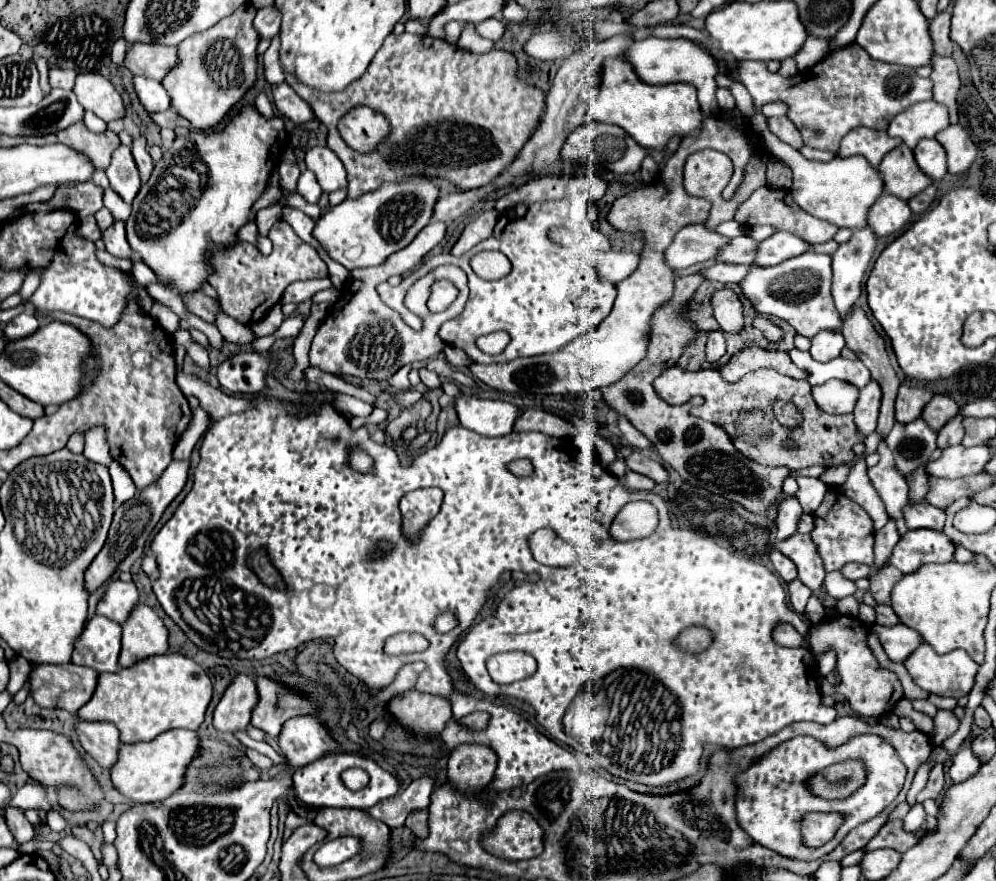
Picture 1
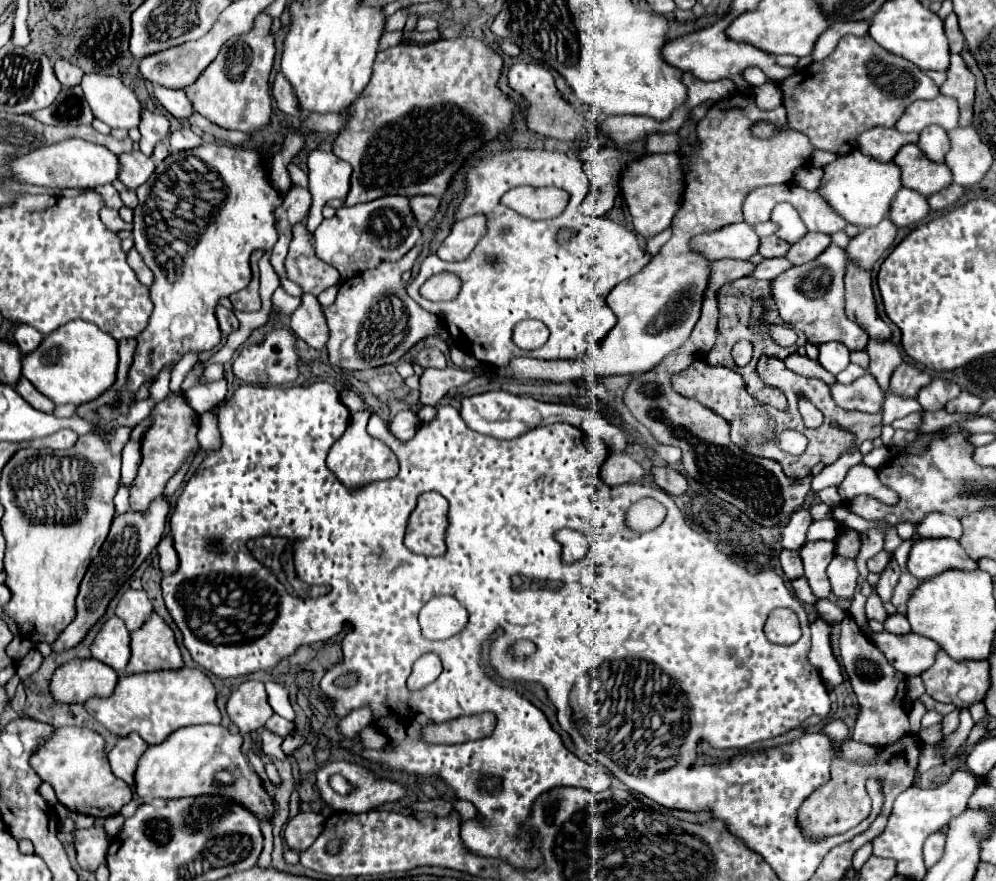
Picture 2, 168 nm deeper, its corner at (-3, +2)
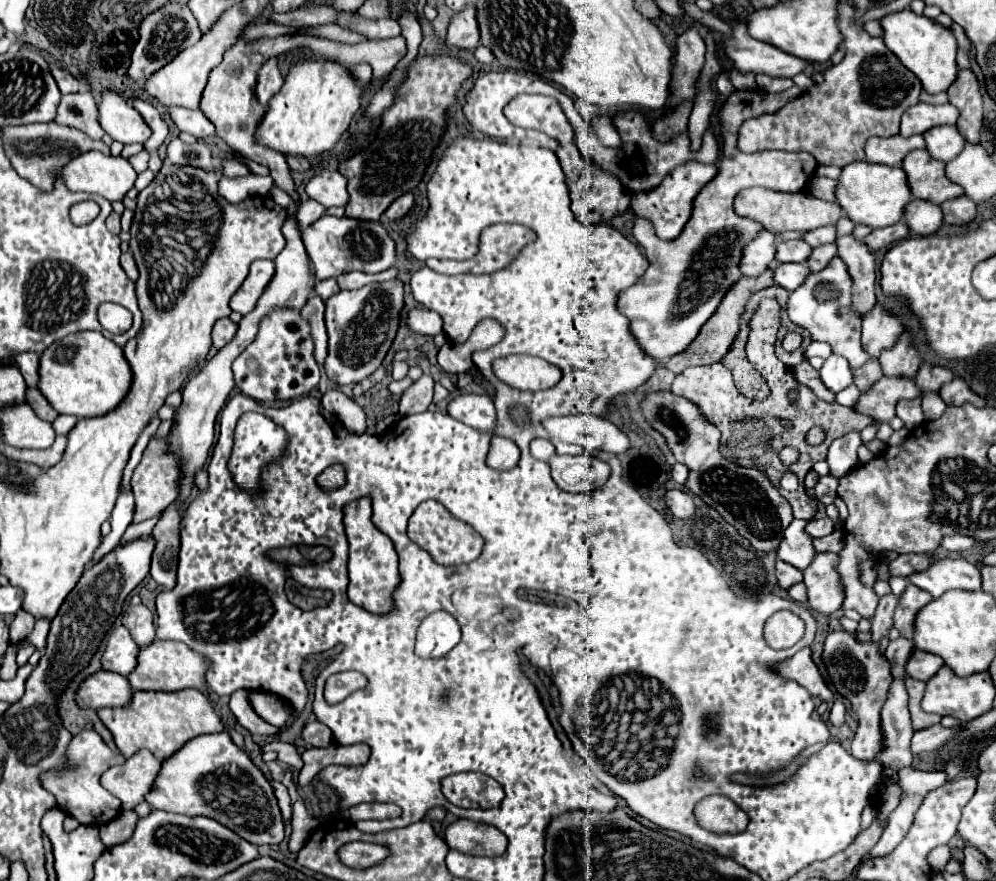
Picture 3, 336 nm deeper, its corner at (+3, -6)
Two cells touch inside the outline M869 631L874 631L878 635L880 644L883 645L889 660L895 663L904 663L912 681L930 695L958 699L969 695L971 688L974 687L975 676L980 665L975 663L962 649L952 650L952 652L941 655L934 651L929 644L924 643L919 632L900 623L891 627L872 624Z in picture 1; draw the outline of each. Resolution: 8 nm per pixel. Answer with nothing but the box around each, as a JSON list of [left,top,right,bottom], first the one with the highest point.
[[869,623,924,663],[904,643,980,699]]

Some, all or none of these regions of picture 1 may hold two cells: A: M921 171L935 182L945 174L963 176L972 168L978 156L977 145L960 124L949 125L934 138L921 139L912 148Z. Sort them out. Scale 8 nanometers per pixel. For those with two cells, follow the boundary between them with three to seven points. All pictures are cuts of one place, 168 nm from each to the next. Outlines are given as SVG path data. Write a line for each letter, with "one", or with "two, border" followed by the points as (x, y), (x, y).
A: two, border (935, 138), (944, 149), (946, 170), (948, 172)

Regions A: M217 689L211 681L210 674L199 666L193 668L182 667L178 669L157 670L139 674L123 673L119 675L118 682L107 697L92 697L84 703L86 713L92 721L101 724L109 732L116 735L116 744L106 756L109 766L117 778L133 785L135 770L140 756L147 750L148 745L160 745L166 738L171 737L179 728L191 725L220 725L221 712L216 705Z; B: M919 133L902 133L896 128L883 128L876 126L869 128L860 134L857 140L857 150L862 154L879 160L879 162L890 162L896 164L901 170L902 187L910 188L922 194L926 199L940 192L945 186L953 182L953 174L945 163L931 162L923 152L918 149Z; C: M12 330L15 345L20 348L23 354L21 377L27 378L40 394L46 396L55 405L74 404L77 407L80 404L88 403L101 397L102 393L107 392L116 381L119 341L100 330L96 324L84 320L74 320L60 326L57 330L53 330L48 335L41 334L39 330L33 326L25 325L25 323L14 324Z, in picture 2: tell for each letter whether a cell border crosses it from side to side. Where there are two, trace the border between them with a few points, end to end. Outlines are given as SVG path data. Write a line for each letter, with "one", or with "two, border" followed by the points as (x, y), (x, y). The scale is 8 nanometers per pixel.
A: two, border (117, 737), (135, 731), (149, 744)
B: two, border (916, 143), (906, 143), (895, 154), (893, 160)
C: two, border (45, 335), (34, 349), (23, 354)

